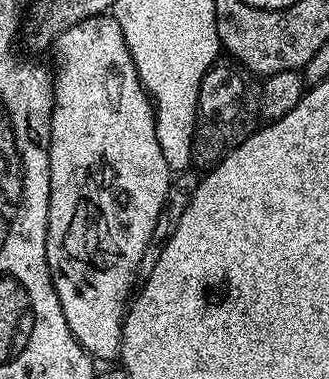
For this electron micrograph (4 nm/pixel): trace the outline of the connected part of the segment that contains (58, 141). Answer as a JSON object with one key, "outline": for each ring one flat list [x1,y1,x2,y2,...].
{"outline":[[113,17,82,19,77,25,73,25,59,36,58,47,59,55,63,58,63,76,58,76,57,79,55,112,51,114,51,146,49,148,51,152,51,201,47,218,47,264,51,270,55,292,61,301,61,309,65,313,65,321,73,337,85,348,92,360,113,359,115,361,119,359,119,346,123,340,123,316,137,283,141,257,147,246,151,244,153,229,157,225,157,217,163,208,165,193,173,178,173,172,167,166,165,157,161,157,161,145,157,145,157,133,155,132,153,103,140,80,133,57,125,45,121,25,116,19]]}

